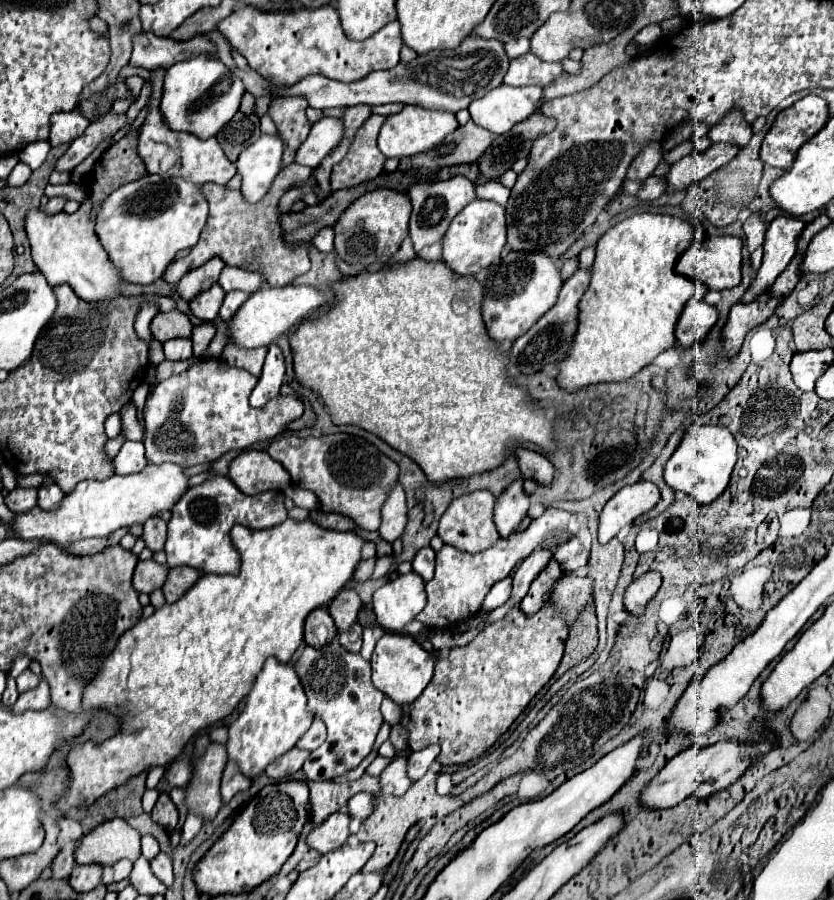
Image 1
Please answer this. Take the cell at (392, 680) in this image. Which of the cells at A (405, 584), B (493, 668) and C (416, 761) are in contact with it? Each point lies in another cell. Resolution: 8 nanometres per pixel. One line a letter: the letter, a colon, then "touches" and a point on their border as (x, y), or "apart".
A: touches (394, 632)
B: touches (425, 686)
C: apart

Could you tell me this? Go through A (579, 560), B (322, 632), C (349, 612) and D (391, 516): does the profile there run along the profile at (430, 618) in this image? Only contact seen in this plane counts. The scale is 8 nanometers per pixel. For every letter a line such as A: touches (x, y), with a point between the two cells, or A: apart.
A: touches (565, 540)
B: apart
C: apart
D: apart

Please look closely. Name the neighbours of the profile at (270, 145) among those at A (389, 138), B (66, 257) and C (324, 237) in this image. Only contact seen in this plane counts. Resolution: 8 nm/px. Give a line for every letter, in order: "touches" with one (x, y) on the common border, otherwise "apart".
A: apart
B: apart
C: apart

